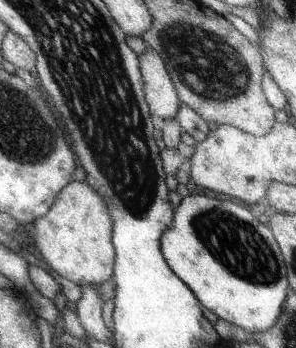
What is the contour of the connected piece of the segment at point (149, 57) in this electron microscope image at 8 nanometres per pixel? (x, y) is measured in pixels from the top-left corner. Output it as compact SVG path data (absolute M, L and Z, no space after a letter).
M151 46L140 57L145 92L154 116L176 120L182 106L175 81L164 63L163 57Z

